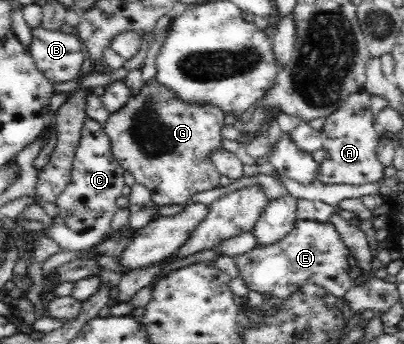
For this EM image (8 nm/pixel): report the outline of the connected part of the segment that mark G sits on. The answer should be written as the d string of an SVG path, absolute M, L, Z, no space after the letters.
M155 75L144 81L139 92L131 95L124 106L108 115L103 122L103 131L110 139L113 161L125 170L126 175L131 176L131 181L150 190L156 205L185 204L197 192L218 186L220 174L208 159L208 152L220 147L220 128L224 124L224 115L224 109L214 103L182 101L172 89L158 83Z

